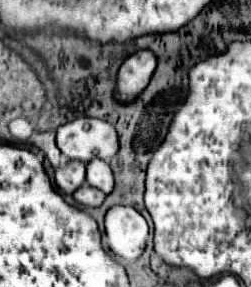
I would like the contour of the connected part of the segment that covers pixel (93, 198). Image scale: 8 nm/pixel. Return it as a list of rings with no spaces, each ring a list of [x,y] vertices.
[[[82,185],[74,195],[72,195],[80,205],[86,205],[86,207],[100,207],[106,199],[106,195],[100,191],[100,189],[94,189],[90,185]]]

